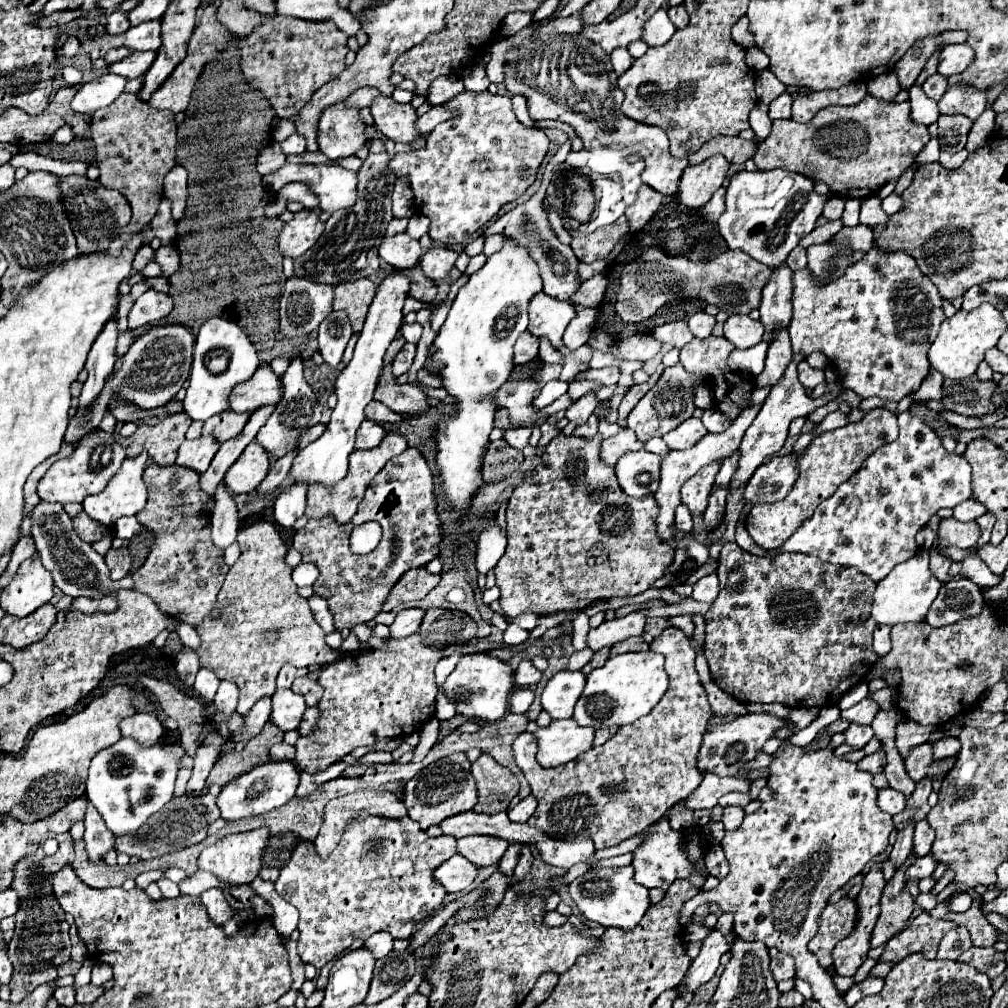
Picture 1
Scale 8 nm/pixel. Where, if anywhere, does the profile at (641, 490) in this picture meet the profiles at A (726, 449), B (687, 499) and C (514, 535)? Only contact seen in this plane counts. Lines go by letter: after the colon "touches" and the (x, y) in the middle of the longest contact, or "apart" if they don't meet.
A: touches (660, 476)
B: apart
C: touches (620, 485)

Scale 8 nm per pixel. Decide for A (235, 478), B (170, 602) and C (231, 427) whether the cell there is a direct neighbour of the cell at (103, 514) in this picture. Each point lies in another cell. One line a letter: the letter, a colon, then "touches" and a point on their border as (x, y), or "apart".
A: apart
B: touches (146, 490)
C: apart

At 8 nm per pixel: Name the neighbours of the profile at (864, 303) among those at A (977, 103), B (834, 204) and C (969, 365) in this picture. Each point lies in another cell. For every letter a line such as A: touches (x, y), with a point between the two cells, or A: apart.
A: apart
B: apart
C: touches (933, 342)

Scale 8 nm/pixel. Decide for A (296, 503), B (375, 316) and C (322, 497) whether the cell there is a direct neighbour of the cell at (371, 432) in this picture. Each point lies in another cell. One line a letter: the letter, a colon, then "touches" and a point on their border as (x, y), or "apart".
A: apart
B: touches (356, 433)
C: touches (373, 446)

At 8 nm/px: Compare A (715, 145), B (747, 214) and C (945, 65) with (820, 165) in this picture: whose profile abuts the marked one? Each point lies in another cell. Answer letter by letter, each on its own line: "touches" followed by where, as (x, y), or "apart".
A: touches (756, 149)
B: touches (788, 170)
C: apart

